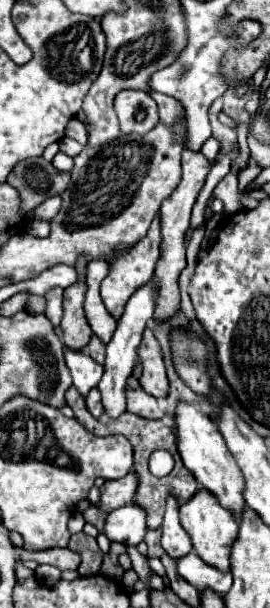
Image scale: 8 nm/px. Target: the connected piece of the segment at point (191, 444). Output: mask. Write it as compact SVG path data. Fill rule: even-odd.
M183 400L177 402L173 422L175 422L173 432L177 436L177 448L183 458L183 464L193 472L199 486L213 492L223 506L239 514L245 508L245 500L241 494L243 478L241 478L241 470L237 470L233 454L227 450L225 440L221 438L221 432L217 430L217 424L207 414L199 412L193 404L183 402Z

